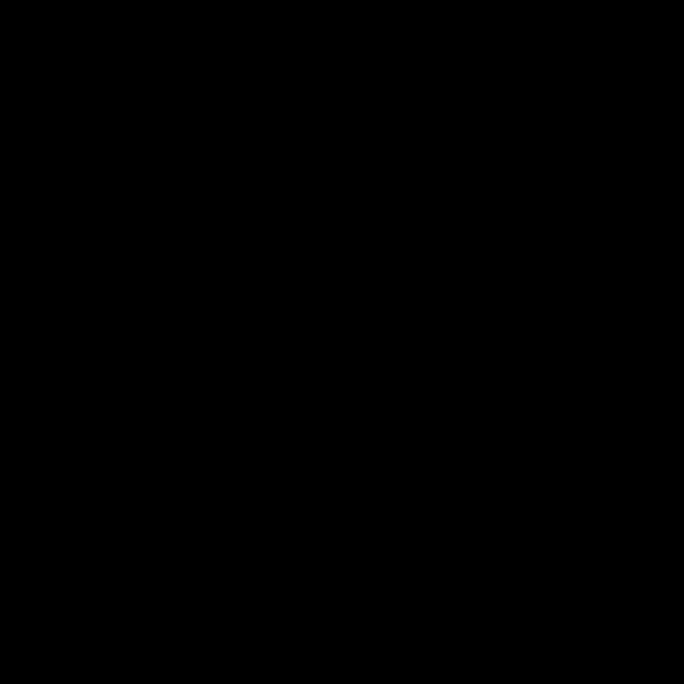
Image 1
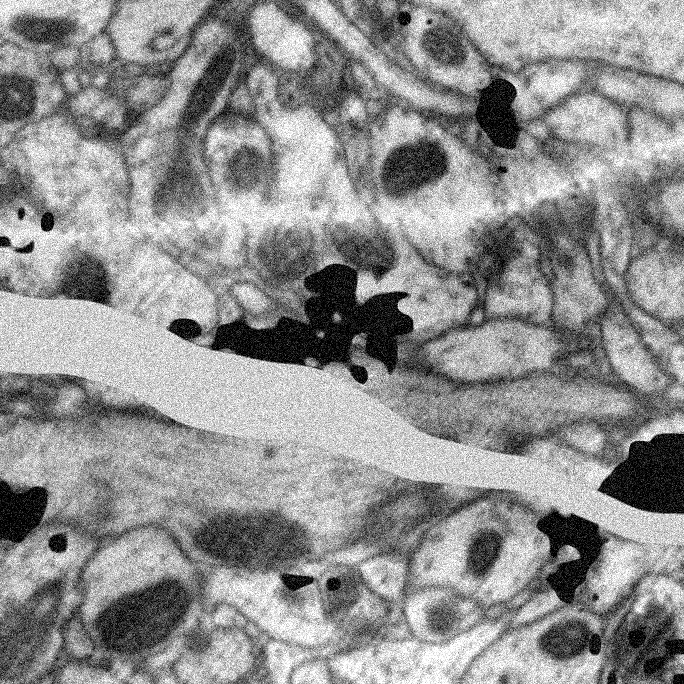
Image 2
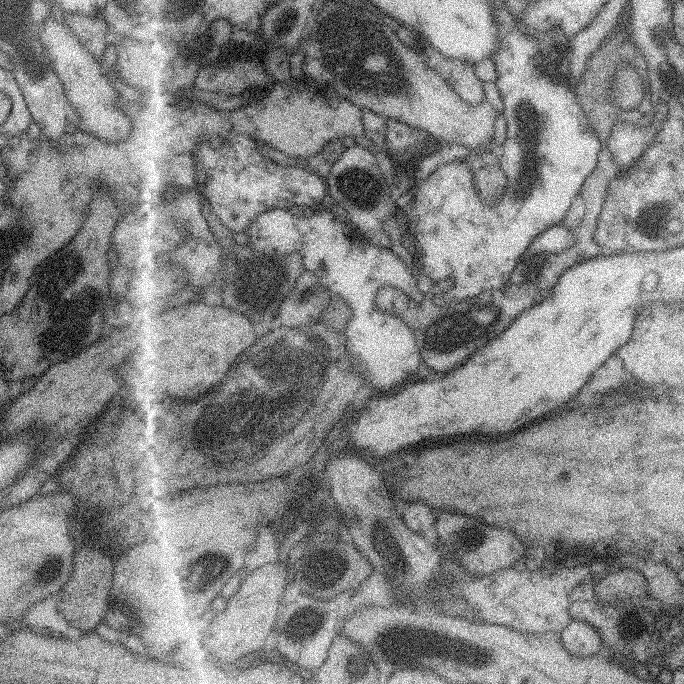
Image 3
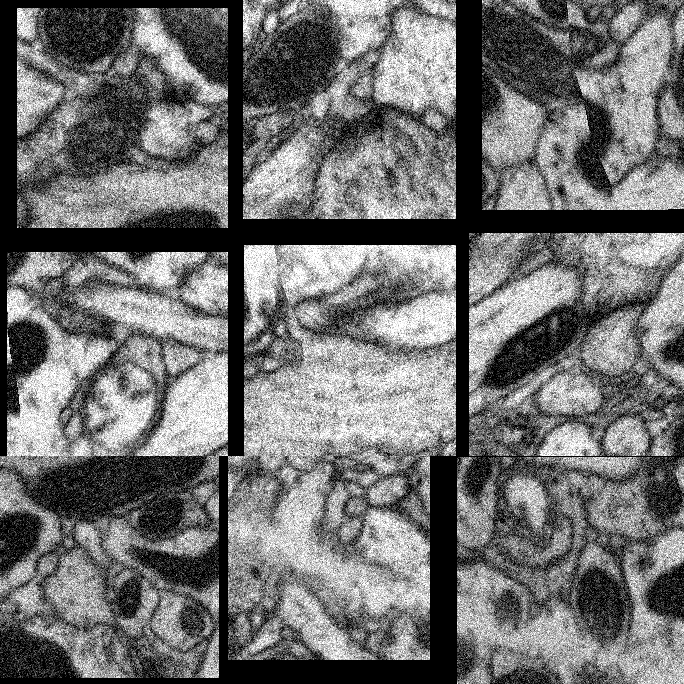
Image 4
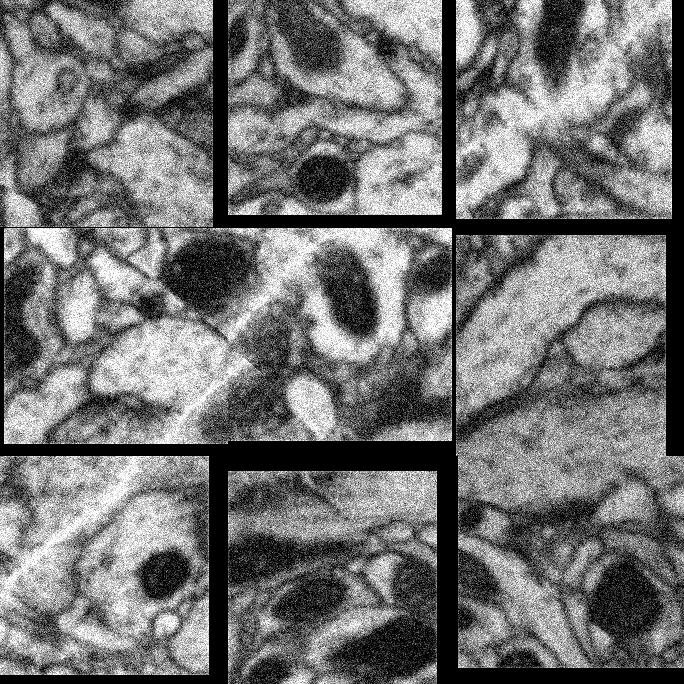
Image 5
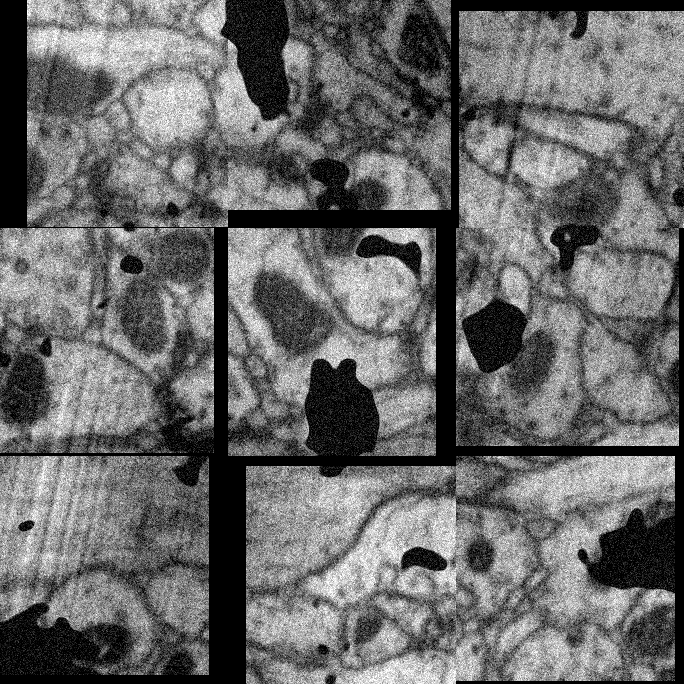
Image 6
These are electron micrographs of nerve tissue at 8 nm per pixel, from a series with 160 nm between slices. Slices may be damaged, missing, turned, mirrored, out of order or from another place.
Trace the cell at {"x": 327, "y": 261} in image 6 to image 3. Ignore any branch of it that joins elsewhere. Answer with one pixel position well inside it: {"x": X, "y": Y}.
{"x": 549, "y": 147}

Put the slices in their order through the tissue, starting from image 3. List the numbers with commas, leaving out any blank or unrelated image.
3, 5, 4, 2, 6

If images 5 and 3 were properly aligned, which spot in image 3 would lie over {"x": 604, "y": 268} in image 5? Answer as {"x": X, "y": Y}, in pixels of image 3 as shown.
{"x": 656, "y": 279}

